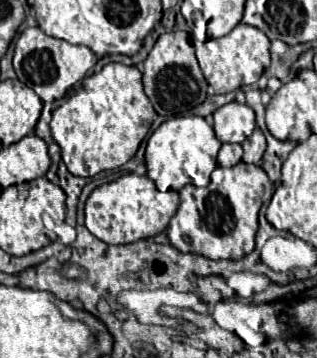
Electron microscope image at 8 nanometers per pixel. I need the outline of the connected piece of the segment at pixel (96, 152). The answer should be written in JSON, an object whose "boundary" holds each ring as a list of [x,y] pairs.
{"boundary":[[[111,62],[101,72],[87,76],[83,80],[81,90],[77,94],[73,94],[65,104],[61,104],[53,112],[51,134],[53,134],[53,140],[61,148],[61,156],[63,156],[67,170],[73,176],[87,178],[87,176],[95,176],[101,170],[113,170],[113,168],[119,168],[125,162],[129,162],[135,156],[143,138],[147,136],[151,122],[153,122],[153,114],[155,114],[155,110],[143,92],[141,72],[135,66],[123,66],[119,62]]]}

